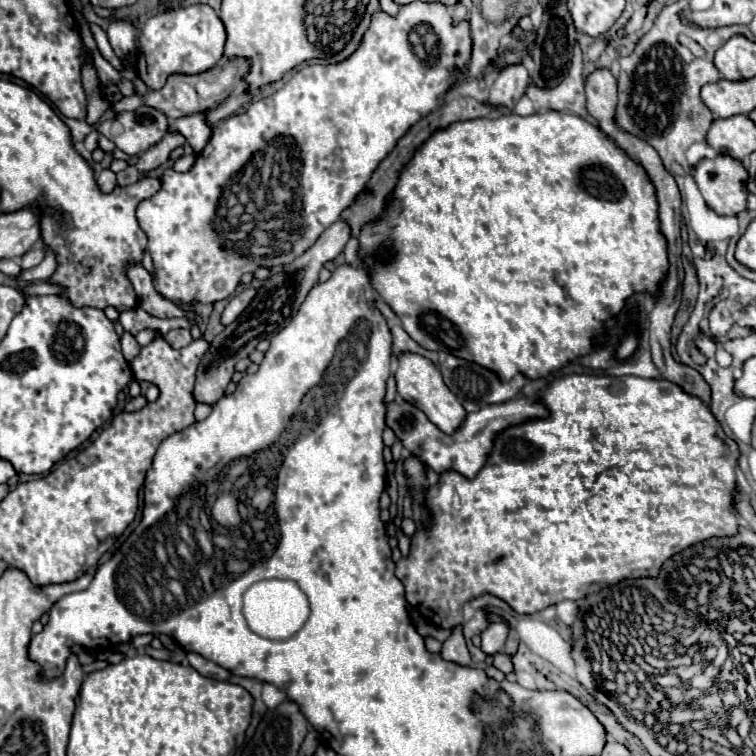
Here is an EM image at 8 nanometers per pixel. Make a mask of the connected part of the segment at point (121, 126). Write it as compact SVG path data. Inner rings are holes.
M140 106L134 112L124 112L112 120L96 126L100 134L104 134L126 154L140 154L156 144L168 132L168 118L150 106Z

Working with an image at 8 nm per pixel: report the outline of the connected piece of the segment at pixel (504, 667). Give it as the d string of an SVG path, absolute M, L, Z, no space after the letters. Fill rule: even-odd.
M504 652L494 654L494 666L496 666L498 670L502 670L504 674L510 674L510 672L512 672L512 660L510 660L510 656L504 654Z

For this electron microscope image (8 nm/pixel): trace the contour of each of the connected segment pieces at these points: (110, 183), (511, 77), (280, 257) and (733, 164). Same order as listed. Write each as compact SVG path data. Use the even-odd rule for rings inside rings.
M102 170L102 174L98 176L98 186L102 192L110 192L116 184L116 174L112 170Z
M514 64L504 68L496 82L490 88L488 104L496 108L504 108L506 112L512 112L518 100L524 96L528 86L528 72L522 64Z
M416 2L416 4L400 6L400 14L396 18L378 12L372 16L372 24L366 36L362 38L362 46L348 60L332 66L306 66L294 72L294 76L286 82L286 86L280 88L276 94L252 102L250 108L242 114L234 114L226 120L220 120L214 126L210 142L206 144L202 154L198 154L194 166L184 174L178 174L172 168L164 170L162 188L154 196L142 200L136 208L136 218L140 228L148 236L148 252L156 268L156 280L154 280L156 290L168 300L180 300L182 304L194 300L218 302L234 294L236 286L240 284L240 276L244 272L254 272L258 266L266 266L266 268L284 266L290 264L296 256L304 254L318 240L318 236L326 228L330 228L340 218L340 214L354 202L354 198L366 188L378 164L396 148L396 142L410 130L410 126L414 126L418 120L422 120L428 112L432 112L440 104L440 100L450 90L450 78L456 78L458 72L464 70L464 64L470 60L470 50L472 50L472 40L470 40L468 22L460 22L458 26L452 26L452 18L448 14L448 8L444 8L444 4Z
M724 154L724 156L716 156L716 158L724 158L724 172L722 172L722 162L700 162L700 168L694 168L700 176L700 192L706 200L706 204L724 216L736 216L742 210L746 210L748 206L748 170L742 166L740 160ZM734 176L740 176L734 180Z

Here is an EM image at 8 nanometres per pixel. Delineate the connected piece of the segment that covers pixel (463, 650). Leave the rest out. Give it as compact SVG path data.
M462 626L452 630L450 638L442 643L440 654L448 662L456 662L463 666L470 665L470 654L462 633Z

